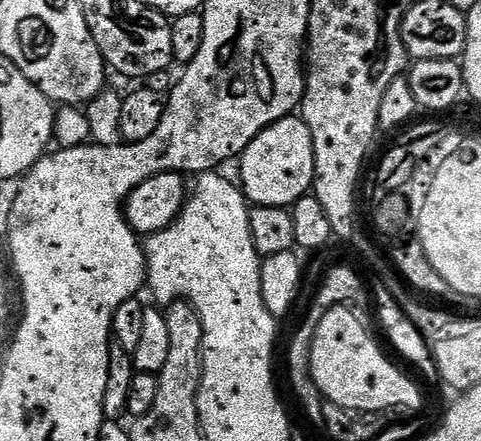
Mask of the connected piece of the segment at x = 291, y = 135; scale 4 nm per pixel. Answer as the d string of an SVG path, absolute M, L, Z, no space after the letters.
M291 115L272 123L241 155L238 173L242 176L240 188L251 206L267 205L285 209L311 192L314 184L314 148L312 131L301 116Z

